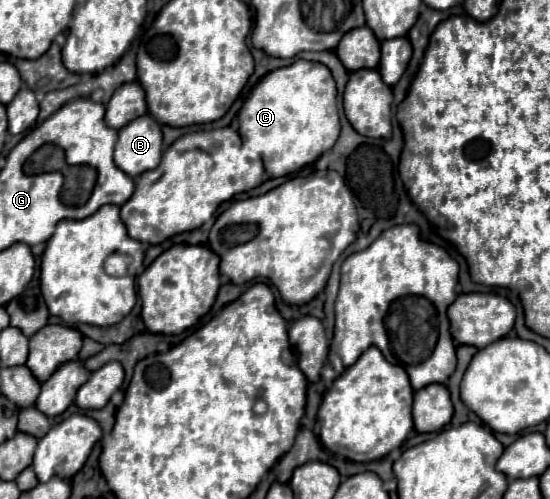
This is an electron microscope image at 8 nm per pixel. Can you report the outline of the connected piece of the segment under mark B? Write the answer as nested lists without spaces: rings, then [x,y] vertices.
[[[154,116],[134,118],[120,132],[114,148],[114,162],[128,176],[138,176],[158,166],[162,156],[162,132]]]

